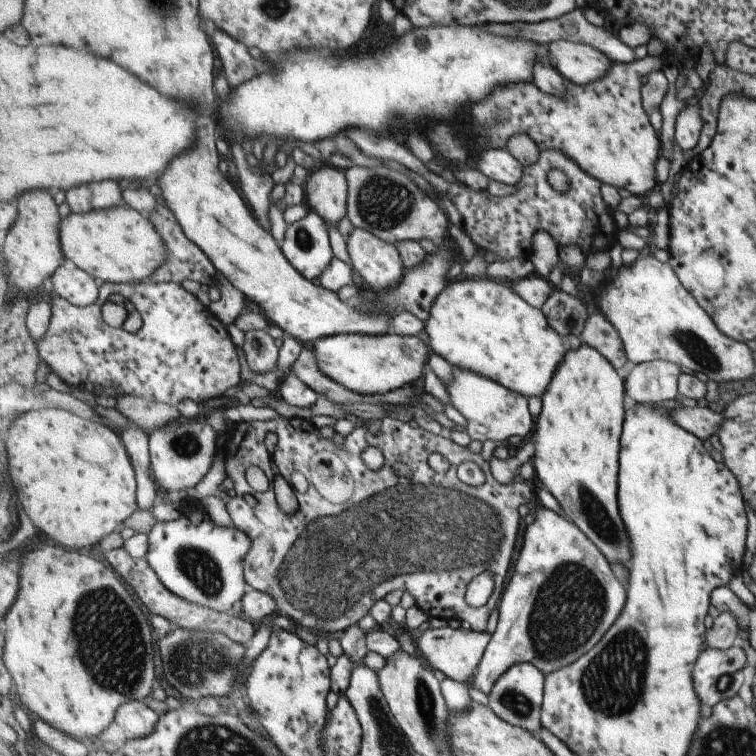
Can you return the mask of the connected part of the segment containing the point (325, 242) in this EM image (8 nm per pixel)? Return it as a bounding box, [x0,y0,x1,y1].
[281,210,336,279]

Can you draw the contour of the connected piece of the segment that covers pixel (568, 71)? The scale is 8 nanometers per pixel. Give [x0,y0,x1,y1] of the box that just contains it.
[549,40,613,84]

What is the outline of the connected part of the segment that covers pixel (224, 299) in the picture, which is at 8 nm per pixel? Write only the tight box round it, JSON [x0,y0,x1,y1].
[209,276,247,324]

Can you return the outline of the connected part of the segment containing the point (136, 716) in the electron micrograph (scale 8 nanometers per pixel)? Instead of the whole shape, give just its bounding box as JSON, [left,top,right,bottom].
[116,700,160,739]

